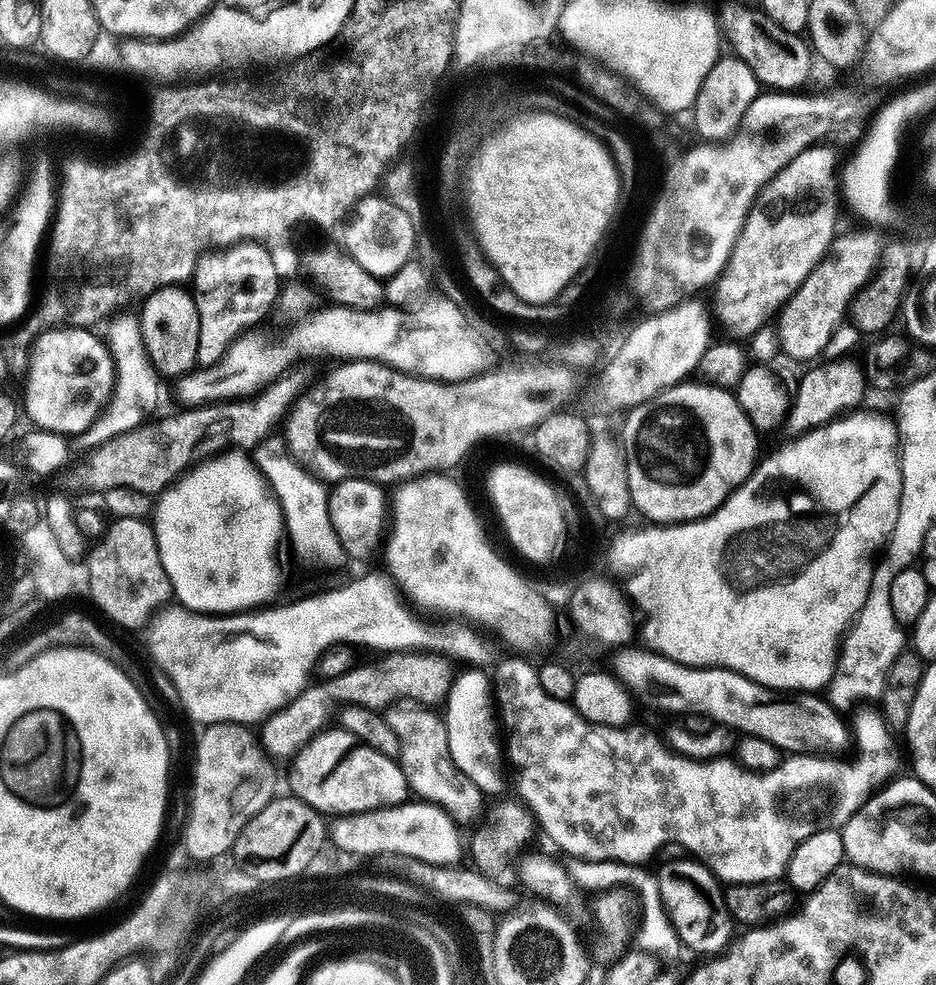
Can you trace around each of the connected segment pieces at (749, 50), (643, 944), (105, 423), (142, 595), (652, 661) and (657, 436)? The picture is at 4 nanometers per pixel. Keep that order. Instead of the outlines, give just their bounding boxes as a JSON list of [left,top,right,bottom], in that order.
[[718,4,814,92],[566,856,682,958],[70,316,160,453],[86,518,173,629],[614,646,850,754],[618,382,761,526]]

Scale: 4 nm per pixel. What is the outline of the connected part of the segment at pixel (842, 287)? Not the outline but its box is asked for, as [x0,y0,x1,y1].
[778,231,885,360]

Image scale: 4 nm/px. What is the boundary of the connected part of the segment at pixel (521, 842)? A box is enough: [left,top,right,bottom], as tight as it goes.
[466,799,538,888]

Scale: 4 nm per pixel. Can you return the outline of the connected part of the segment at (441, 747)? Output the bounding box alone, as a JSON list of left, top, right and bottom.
[382,702,486,822]

